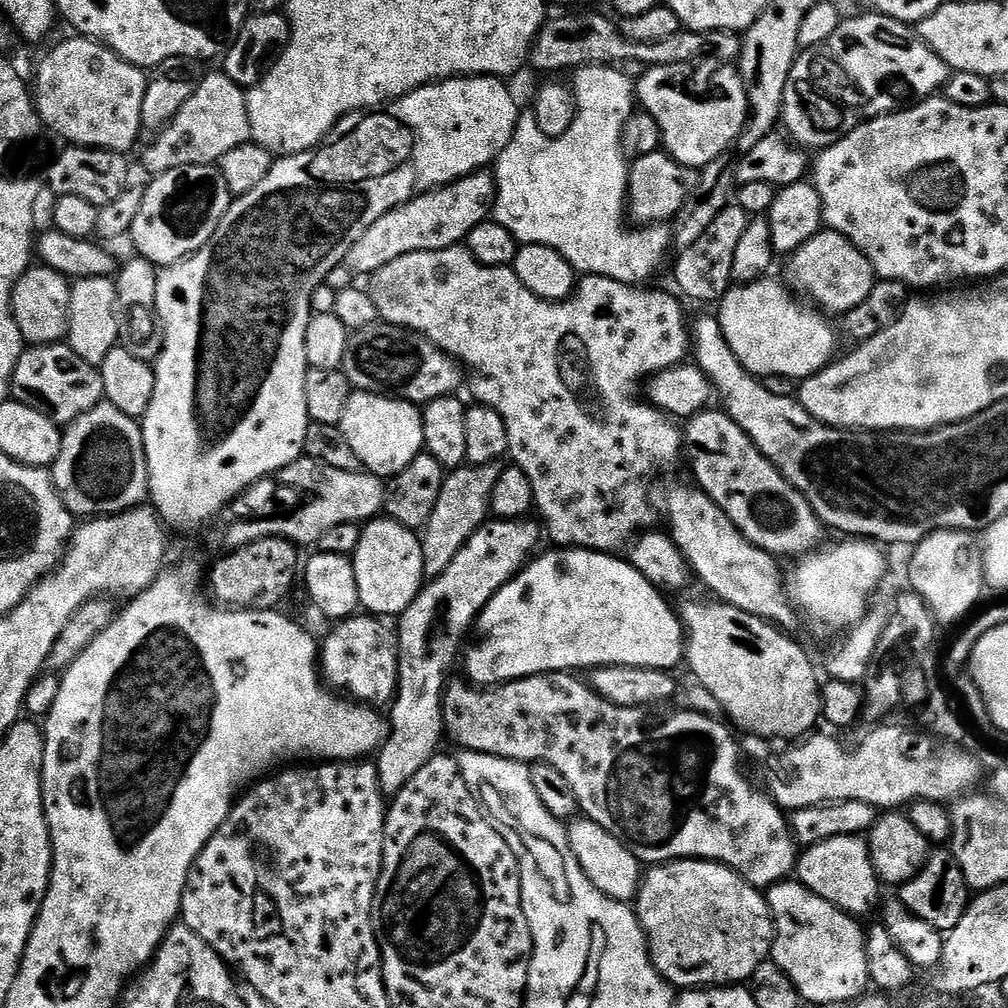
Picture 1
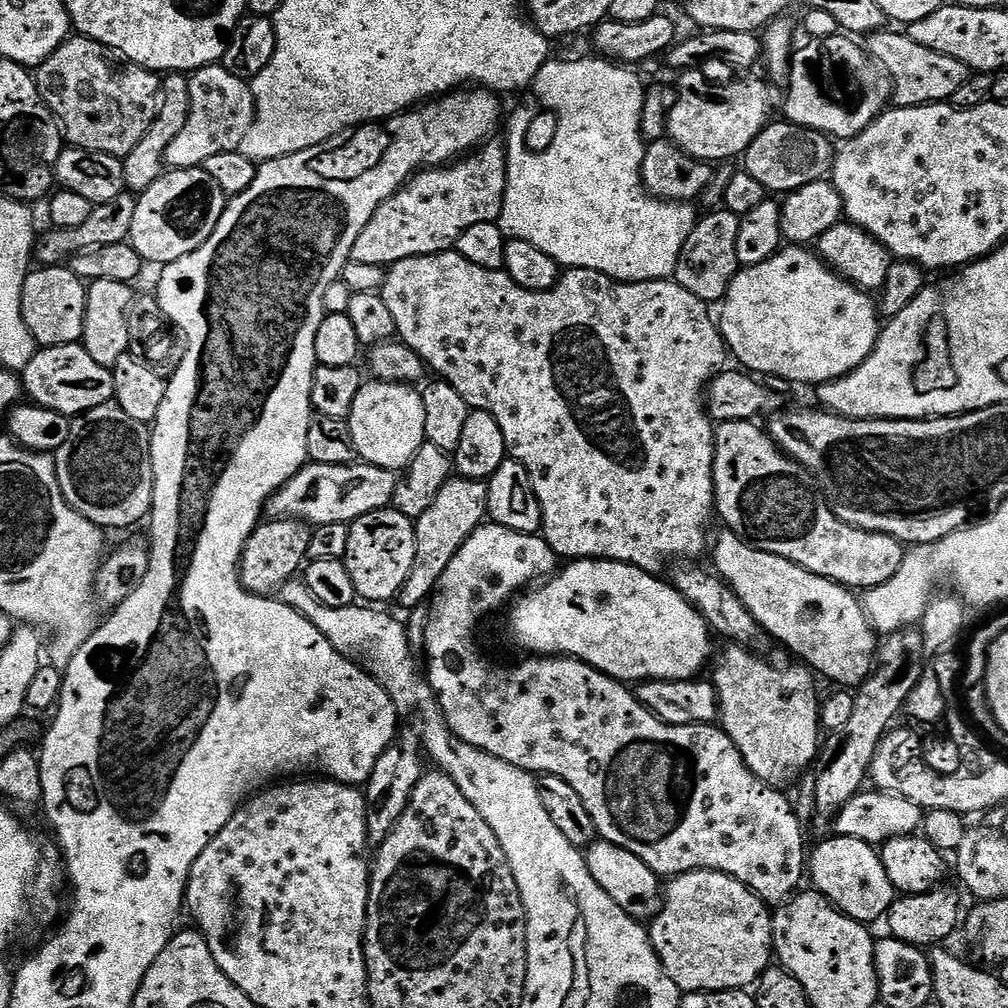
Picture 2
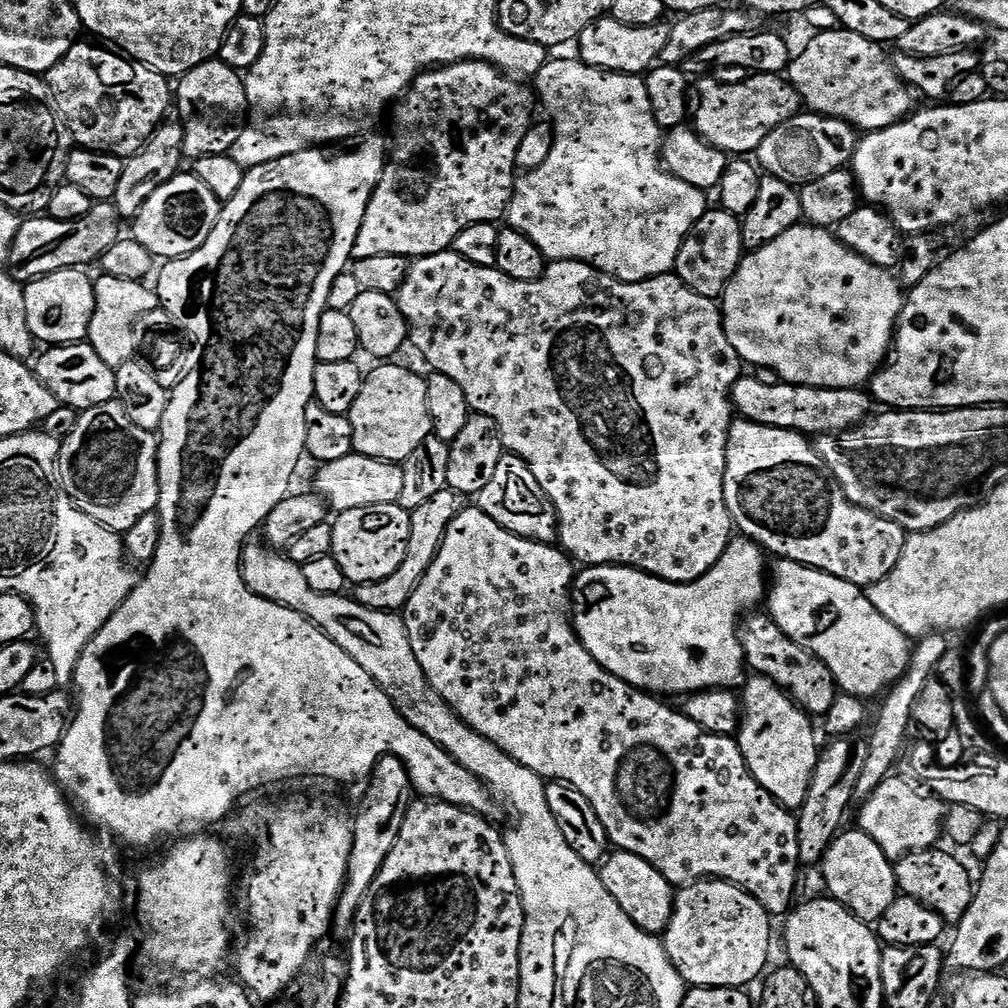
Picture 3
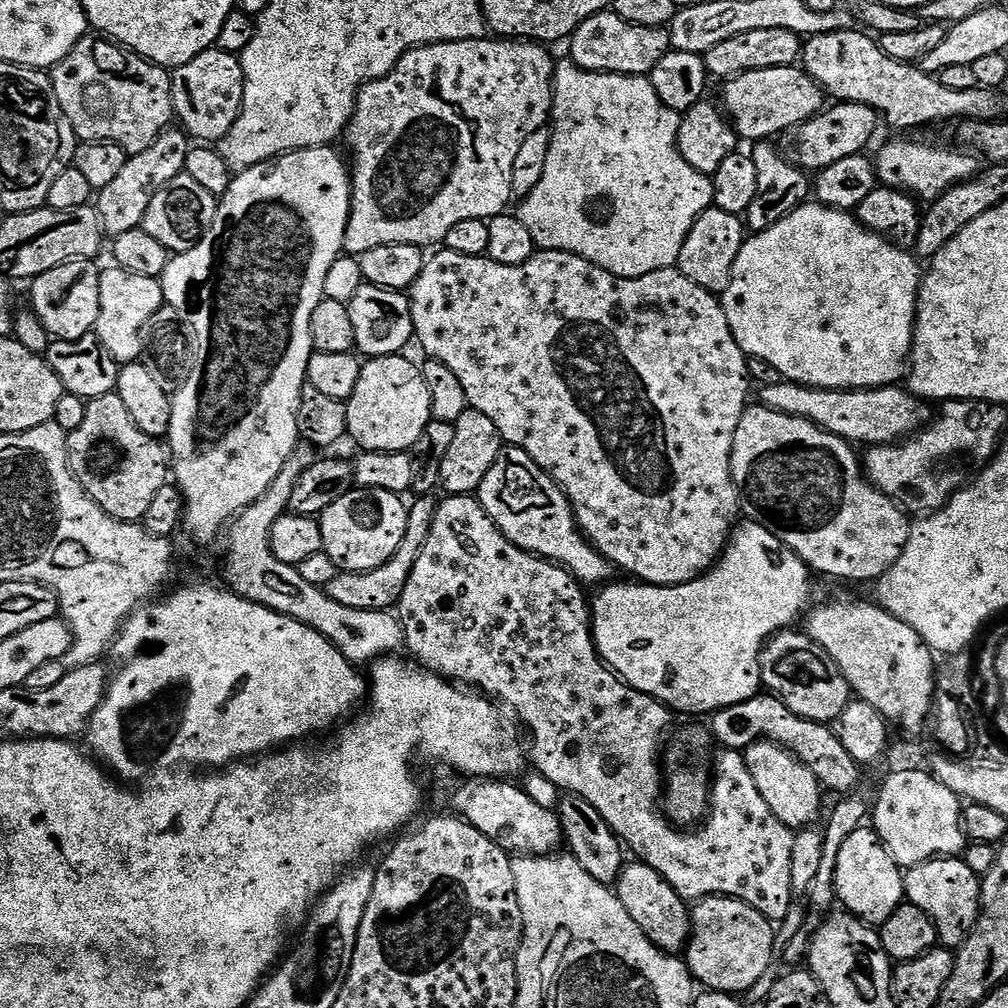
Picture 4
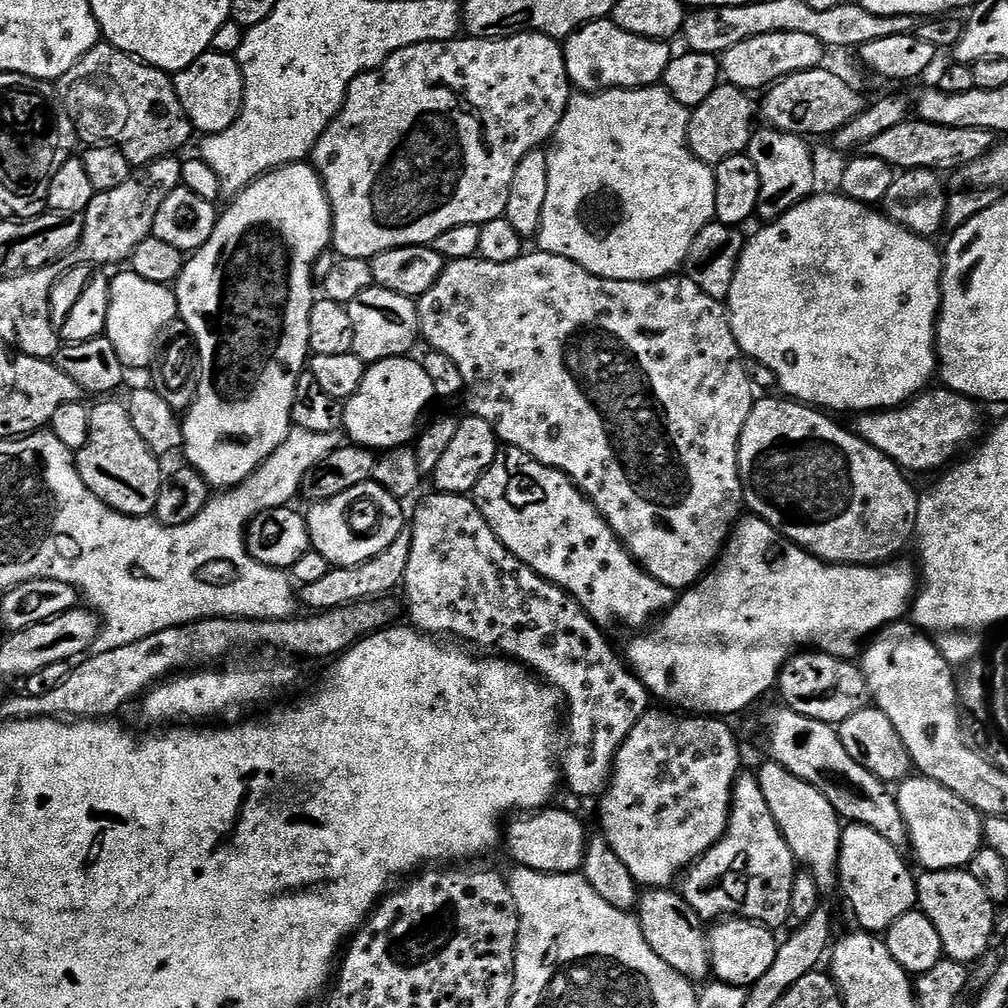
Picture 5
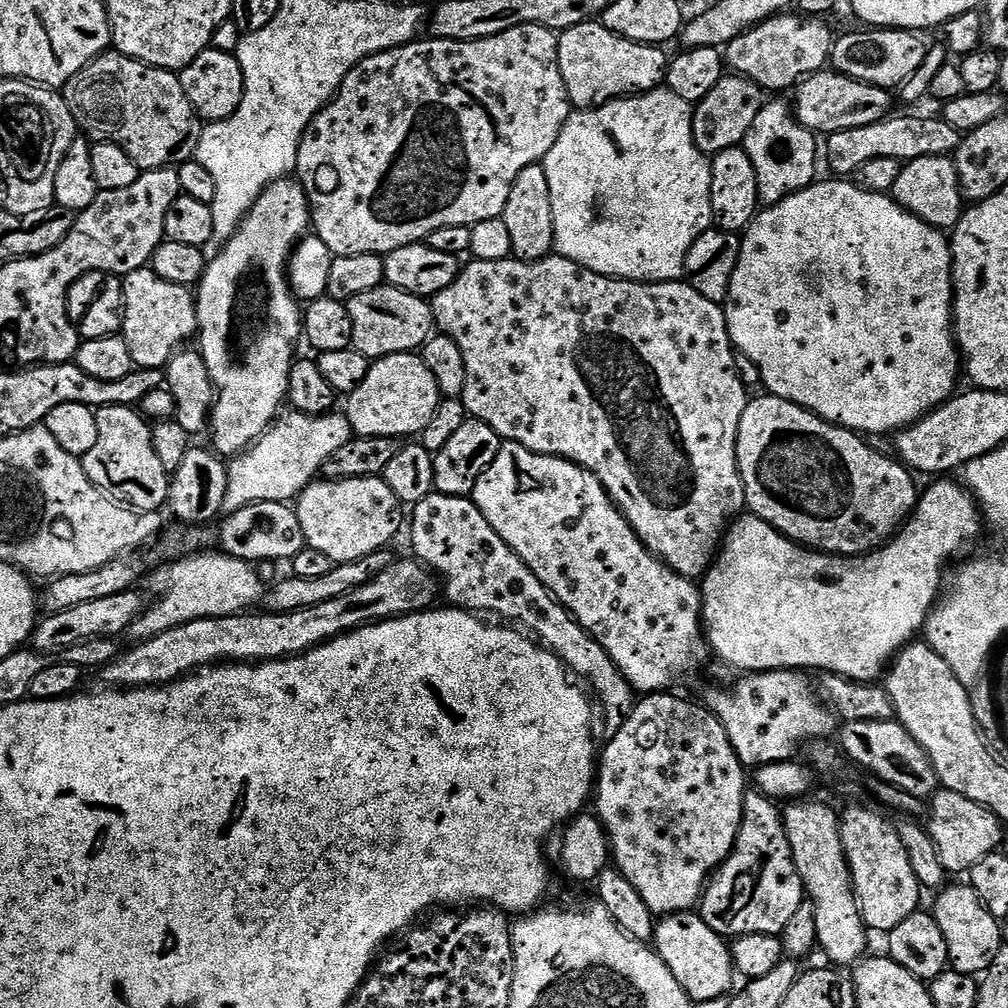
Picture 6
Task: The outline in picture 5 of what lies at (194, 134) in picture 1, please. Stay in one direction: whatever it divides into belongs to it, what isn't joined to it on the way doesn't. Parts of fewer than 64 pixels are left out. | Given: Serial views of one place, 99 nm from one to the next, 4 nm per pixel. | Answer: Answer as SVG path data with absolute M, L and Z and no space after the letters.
M206 51L190 66L175 73L174 83L178 102L182 102L182 110L197 133L221 132L234 126L240 117L244 105L244 75L235 56Z

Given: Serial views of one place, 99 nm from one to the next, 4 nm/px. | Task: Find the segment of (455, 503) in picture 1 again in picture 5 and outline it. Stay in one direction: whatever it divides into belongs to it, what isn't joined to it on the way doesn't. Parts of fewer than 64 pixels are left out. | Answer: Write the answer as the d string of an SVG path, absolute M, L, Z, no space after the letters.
M406 530L402 534L398 534L398 538L394 542L390 542L390 546L386 546L386 550L382 550L382 554L378 554L370 562L349 568L329 567L321 580L305 584L299 589L299 603L303 607L305 604L308 607L305 609L309 613L315 614L357 604L363 600L379 600L382 596L395 593L403 585L411 545L412 534L411 531Z

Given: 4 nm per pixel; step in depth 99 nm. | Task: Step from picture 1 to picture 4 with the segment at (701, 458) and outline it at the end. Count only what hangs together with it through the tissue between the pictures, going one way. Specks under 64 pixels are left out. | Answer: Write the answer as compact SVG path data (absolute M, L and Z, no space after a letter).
M749 406L744 409L742 418L738 422L738 430L734 434L732 481L736 483L736 488L740 491L741 513L751 523L766 526L766 530L770 530L770 534L774 534L774 538L782 541L787 548L794 550L794 554L798 554L798 558L802 558L802 562L808 565L813 573L819 574L821 572L822 575L833 576L836 580L869 580L869 582L875 582L895 566L902 550L906 550L910 520L900 505L894 503L886 494L879 492L868 480L862 467L861 457L858 452L856 456L856 452L857 449L853 445L826 430L822 430L816 424L808 423L807 420L802 420L797 416L783 416L781 412L774 412L763 406Z

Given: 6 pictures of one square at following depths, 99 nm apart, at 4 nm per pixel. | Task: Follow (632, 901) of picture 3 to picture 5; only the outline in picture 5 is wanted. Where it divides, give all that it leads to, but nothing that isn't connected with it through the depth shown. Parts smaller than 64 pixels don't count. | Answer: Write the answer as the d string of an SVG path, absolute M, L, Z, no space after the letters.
M665 888L645 891L638 901L638 919L646 942L650 942L650 950L654 950L666 966L678 970L678 974L693 982L709 979L712 959L708 953L708 932L679 891Z

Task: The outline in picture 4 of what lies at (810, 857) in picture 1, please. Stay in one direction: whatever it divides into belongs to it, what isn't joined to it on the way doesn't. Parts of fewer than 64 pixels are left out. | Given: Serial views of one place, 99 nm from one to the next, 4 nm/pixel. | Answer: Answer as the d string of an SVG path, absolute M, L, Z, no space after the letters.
M861 826L854 830L842 845L838 854L838 870L836 871L836 895L841 905L845 904L847 911L857 920L864 921L869 926L879 926L905 903L904 872L894 862L894 858L886 850L886 846L871 827Z

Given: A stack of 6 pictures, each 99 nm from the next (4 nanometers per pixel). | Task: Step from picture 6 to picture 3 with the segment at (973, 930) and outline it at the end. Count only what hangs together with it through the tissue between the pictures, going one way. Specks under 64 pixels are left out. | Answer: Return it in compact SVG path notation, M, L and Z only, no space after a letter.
M940 851L911 852L895 861L896 886L903 895L930 906L930 910L937 912L945 922L959 922L972 904L974 876L968 873L967 866L958 857Z

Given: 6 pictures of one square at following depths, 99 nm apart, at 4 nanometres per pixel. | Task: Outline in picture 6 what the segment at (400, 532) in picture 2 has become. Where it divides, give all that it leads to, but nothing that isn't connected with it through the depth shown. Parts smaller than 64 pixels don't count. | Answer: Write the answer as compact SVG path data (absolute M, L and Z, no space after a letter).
M378 476L345 480L317 478L300 493L294 507L298 522L302 522L305 545L326 554L333 565L385 551L400 532L400 499Z

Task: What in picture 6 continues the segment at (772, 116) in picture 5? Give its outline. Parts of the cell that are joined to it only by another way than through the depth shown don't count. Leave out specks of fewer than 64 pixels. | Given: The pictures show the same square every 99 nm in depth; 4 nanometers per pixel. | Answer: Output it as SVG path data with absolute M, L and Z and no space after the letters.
M825 70L815 72L812 76L805 76L795 89L794 95L796 95L794 111L797 122L802 126L806 126L814 134L821 134L820 132L831 134L842 130L854 130L858 126L874 126L874 122L887 120L894 112L894 108L892 108L892 98L894 102L894 96L889 89L879 88L873 84L843 76L843 74L835 70Z

